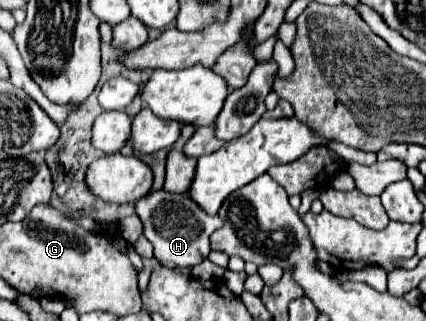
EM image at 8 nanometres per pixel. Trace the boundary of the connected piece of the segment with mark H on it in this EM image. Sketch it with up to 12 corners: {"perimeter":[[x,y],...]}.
{"perimeter":[[189,196],[135,202],[163,268],[193,268],[221,228]]}

